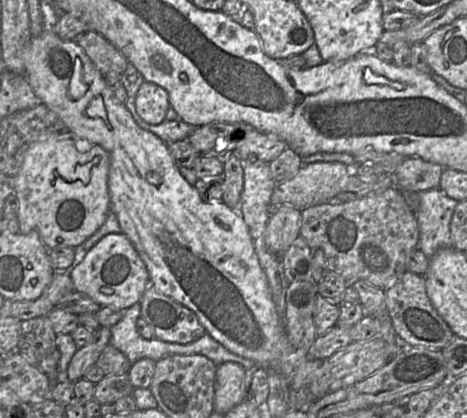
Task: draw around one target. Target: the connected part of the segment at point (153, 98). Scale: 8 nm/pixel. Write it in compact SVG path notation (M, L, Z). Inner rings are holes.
M144 81L135 97L135 108L139 117L150 125L158 125L166 120L170 106L168 93L161 86Z

